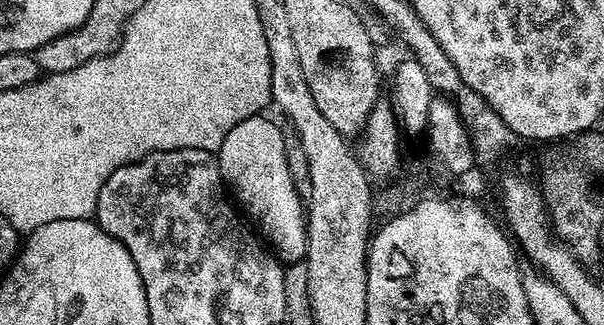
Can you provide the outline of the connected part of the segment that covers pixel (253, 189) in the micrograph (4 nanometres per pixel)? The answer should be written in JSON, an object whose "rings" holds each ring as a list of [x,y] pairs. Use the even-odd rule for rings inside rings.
{"rings":[[[265,117],[248,118],[235,124],[235,128],[227,132],[227,140],[223,140],[215,157],[226,187],[232,193],[233,190],[237,193],[238,203],[241,201],[245,205],[244,213],[249,213],[257,221],[256,229],[268,239],[271,246],[273,241],[272,249],[276,257],[282,263],[292,264],[302,261],[305,256],[307,210],[287,172],[281,139],[282,127],[277,127],[271,119]]]}

